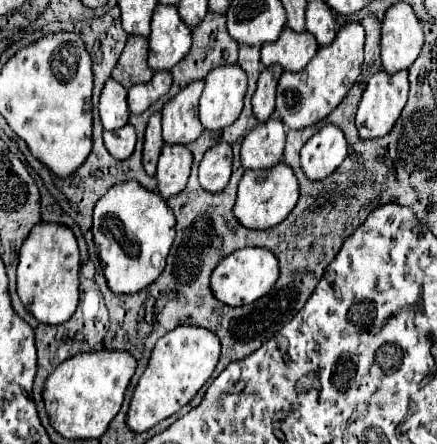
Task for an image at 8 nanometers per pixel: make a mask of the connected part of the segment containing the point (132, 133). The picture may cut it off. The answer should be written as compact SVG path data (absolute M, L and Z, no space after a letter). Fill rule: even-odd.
M126 124L114 132L104 132L104 146L116 160L126 160L134 152L136 144L136 130L134 126Z

